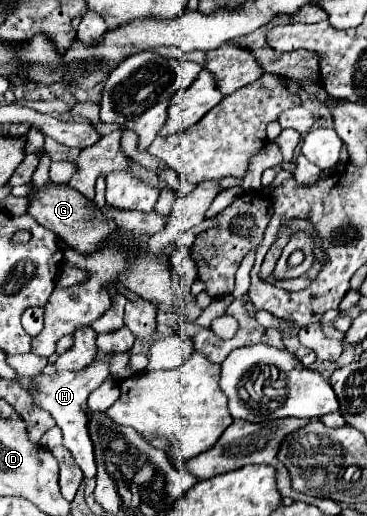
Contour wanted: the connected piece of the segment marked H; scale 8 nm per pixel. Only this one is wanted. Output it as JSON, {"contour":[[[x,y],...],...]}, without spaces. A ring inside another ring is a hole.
{"contour":[[[93,362],[87,370],[81,372],[59,372],[57,376],[45,376],[41,374],[35,384],[39,388],[39,396],[37,396],[37,406],[41,406],[43,410],[47,410],[57,426],[63,430],[63,446],[73,454],[77,466],[83,470],[85,478],[95,478],[95,458],[93,458],[93,444],[89,438],[89,430],[87,430],[87,396],[99,388],[109,376],[109,366],[105,362]]]}

